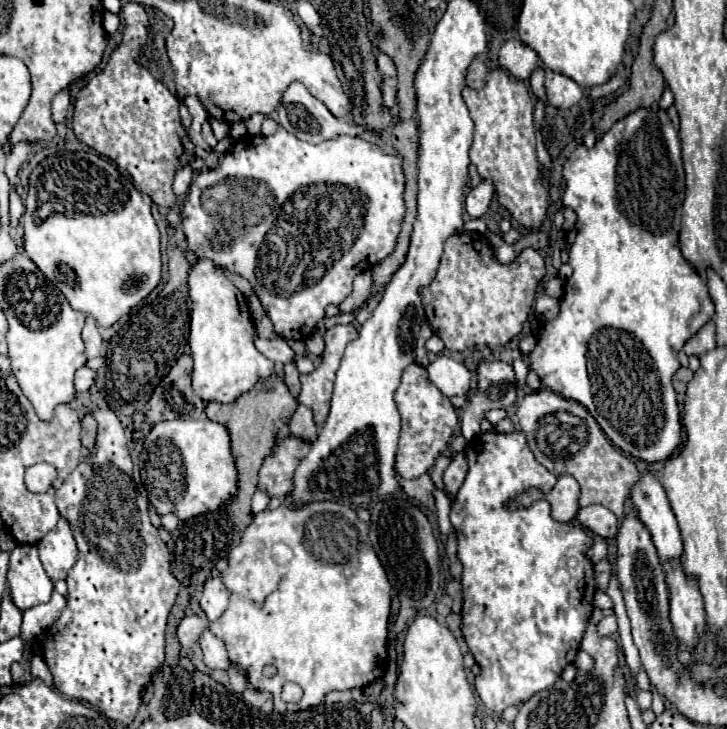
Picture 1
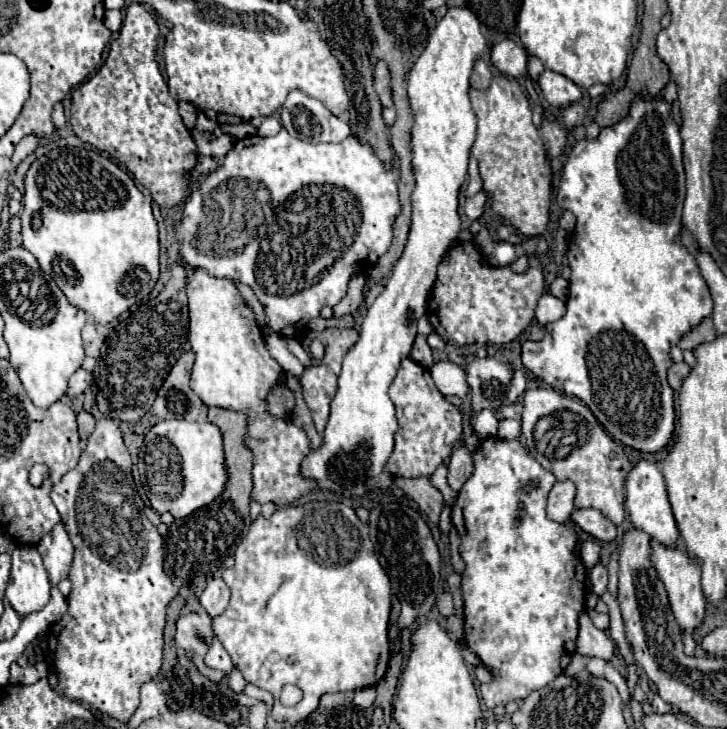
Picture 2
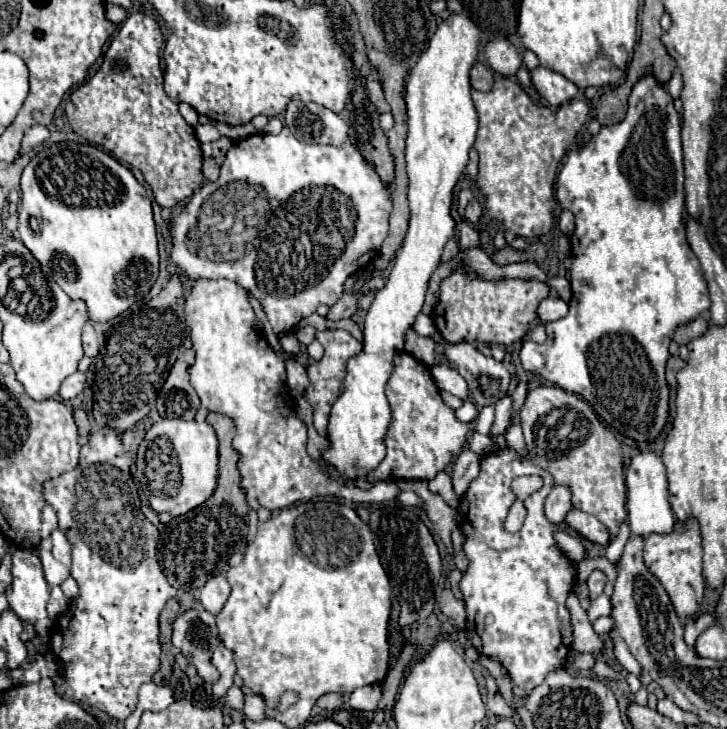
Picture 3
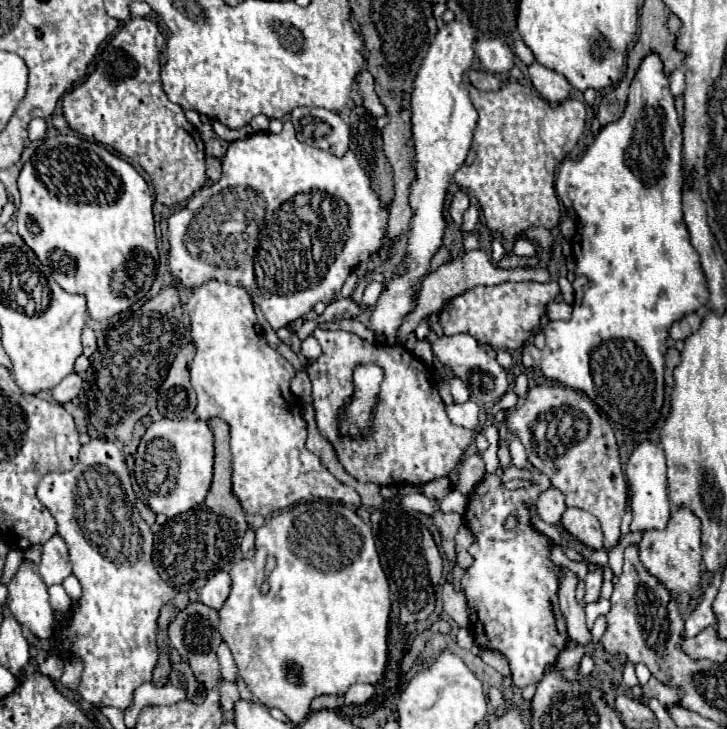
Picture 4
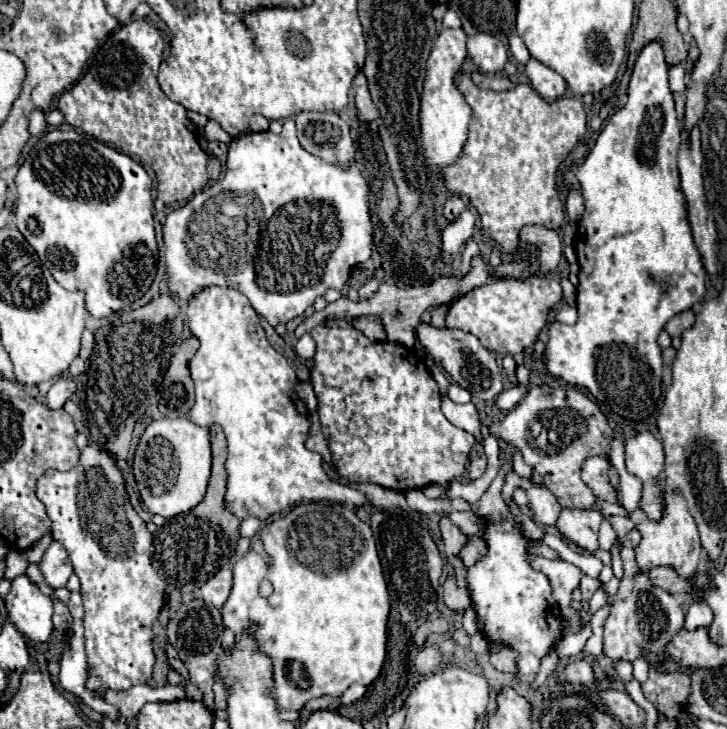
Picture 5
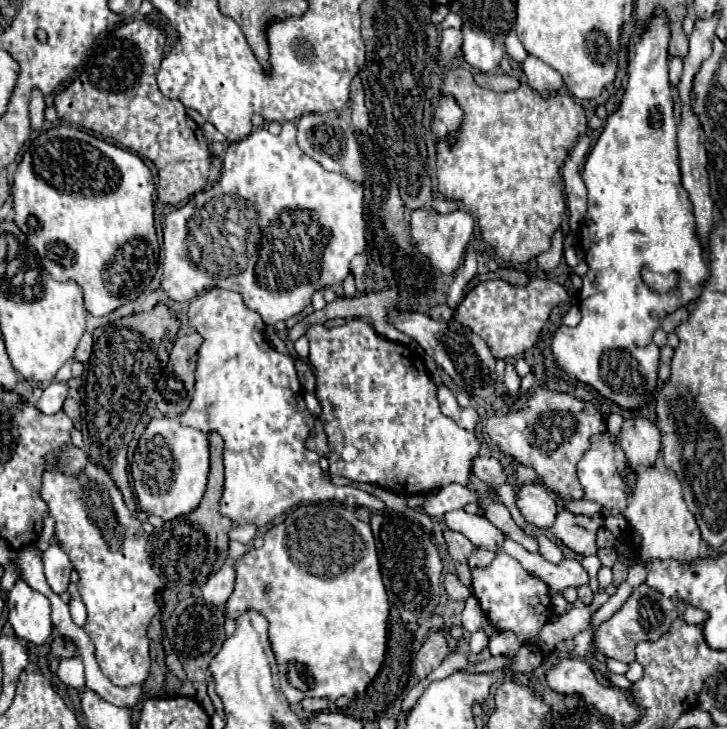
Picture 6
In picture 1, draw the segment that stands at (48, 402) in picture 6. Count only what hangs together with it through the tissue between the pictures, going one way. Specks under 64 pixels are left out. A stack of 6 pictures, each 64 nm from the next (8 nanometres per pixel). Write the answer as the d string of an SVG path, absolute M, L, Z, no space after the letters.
M88 366L78 368L78 372L76 372L76 380L74 380L76 390L78 390L78 392L86 392L86 390L90 390L90 386L96 382L96 376L98 376L98 372L92 370L92 368L88 368Z

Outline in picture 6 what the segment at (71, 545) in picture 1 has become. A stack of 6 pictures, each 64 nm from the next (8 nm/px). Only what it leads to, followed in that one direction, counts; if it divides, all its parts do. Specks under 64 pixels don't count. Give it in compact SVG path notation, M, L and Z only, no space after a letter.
M54 542L42 554L42 562L44 562L44 574L46 574L50 588L56 594L66 592L68 582L70 582L70 572L72 572L72 562L68 560L68 554Z

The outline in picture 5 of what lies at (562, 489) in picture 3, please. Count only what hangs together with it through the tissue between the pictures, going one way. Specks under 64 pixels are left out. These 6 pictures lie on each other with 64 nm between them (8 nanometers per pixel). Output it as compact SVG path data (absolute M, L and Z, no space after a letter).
M534 486L534 488L526 490L526 494L534 508L536 522L540 522L542 526L554 526L562 512L558 498L546 486Z

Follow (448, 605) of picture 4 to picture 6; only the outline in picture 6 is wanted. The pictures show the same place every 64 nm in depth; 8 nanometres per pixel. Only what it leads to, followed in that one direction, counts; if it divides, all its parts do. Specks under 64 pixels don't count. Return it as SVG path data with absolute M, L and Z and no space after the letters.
M446 574L444 588L446 588L448 600L452 600L452 602L466 602L466 598L470 596L470 590L466 586L462 586L454 574Z

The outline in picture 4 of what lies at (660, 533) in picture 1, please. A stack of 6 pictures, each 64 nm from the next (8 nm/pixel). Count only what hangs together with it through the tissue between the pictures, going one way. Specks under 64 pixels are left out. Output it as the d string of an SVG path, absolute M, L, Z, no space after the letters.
M642 442L634 448L632 456L628 458L626 464L626 478L628 478L628 486L632 490L632 498L630 498L630 508L632 508L632 524L630 530L632 532L644 532L644 530L662 530L666 528L672 508L668 502L668 494L666 494L666 460L664 460L664 450L658 444L652 442Z

